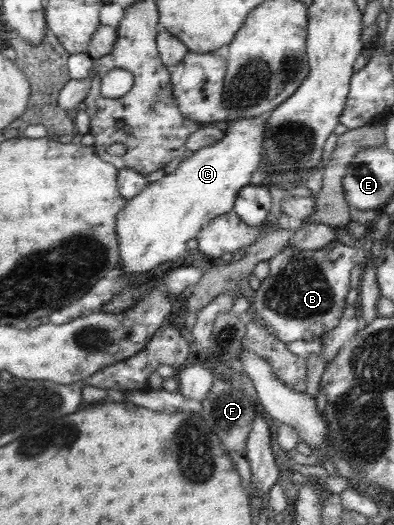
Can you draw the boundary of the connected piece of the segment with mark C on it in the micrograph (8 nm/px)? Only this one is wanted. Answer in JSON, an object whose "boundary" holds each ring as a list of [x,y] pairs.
{"boundary":[[[266,117],[258,120],[258,124],[252,122],[252,119],[229,121],[228,123],[229,128],[227,128],[228,136],[226,140],[223,140],[220,144],[213,147],[195,151],[192,157],[189,157],[187,160],[181,162],[181,165],[179,165],[173,174],[167,174],[159,181],[150,182],[149,186],[143,190],[143,192],[140,192],[135,198],[133,198],[133,200],[128,201],[128,207],[120,213],[117,225],[117,232],[120,233],[121,238],[122,268],[120,273],[126,276],[131,276],[131,278],[140,278],[145,281],[145,277],[149,274],[149,272],[153,272],[153,270],[157,270],[157,268],[165,266],[167,262],[177,262],[177,260],[185,258],[185,256],[190,254],[189,240],[193,240],[193,238],[199,239],[201,231],[203,231],[205,227],[211,225],[217,218],[219,218],[219,216],[224,216],[225,214],[228,214],[236,209],[241,189],[248,187],[249,184],[253,184],[251,183],[253,182],[253,174],[255,174],[255,172],[263,166],[263,159],[265,159],[265,136],[267,136],[269,128],[267,128]]]}

